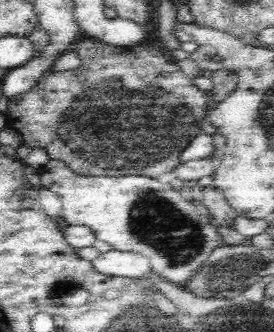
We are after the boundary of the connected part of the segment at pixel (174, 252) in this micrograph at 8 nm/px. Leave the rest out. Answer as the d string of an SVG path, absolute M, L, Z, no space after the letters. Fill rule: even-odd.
M52 159L38 170L41 187L58 194L62 204L62 219L69 226L83 225L89 227L100 241L106 241L118 251L135 251L150 262L151 271L163 280L175 283L186 289L186 283L198 271L198 267L208 259L208 255L221 245L217 227L212 224L211 216L203 216L192 202L182 198L180 191L168 181L158 178L126 175L126 177L106 175L78 175L63 161Z

